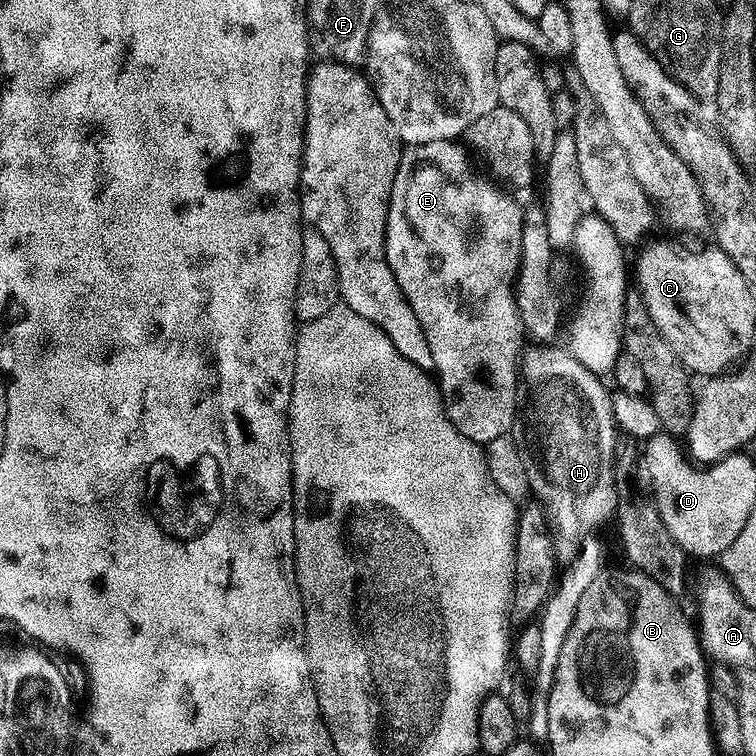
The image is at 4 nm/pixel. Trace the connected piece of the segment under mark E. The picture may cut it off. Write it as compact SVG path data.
M439 140L425 144L410 144L401 151L398 170L394 174L394 186L388 203L384 249L386 250L386 262L398 282L406 302L410 302L410 310L414 310L414 318L418 318L426 342L430 346L432 368L435 379L440 385L440 395L444 397L446 414L454 422L456 428L466 434L466 438L470 438L476 444L486 446L490 442L494 442L494 438L509 435L518 420L518 365L522 359L522 345L525 343L523 340L524 336L526 337L526 329L524 323L520 321L514 285L516 274L520 271L524 208L521 205L516 205L508 197L511 195L503 187L497 186L491 179L485 178L483 175L480 177L472 169L471 162L468 161L469 153L463 147L460 149L458 145L456 140Z

